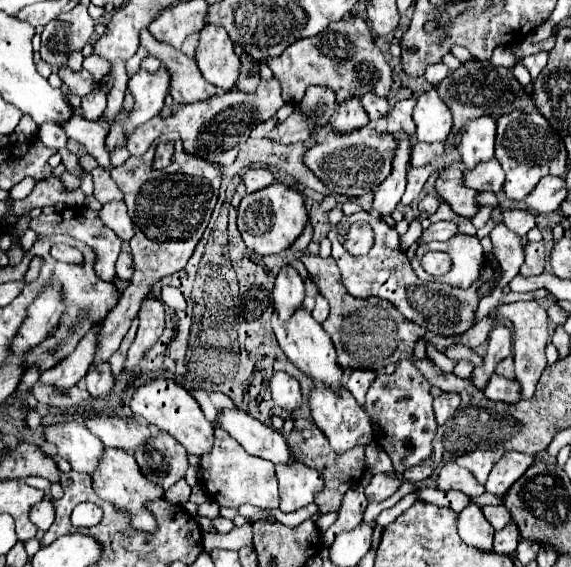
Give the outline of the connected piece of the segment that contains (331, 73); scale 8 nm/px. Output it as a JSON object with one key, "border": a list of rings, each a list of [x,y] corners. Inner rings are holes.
{"border":[[[350,16],[346,20],[332,22],[326,30],[322,30],[322,34],[296,40],[280,56],[266,60],[266,64],[280,80],[282,98],[288,104],[300,102],[302,94],[306,92],[306,86],[312,84],[332,88],[336,92],[338,102],[366,92],[388,96],[392,88],[392,70],[378,46],[374,44],[368,24],[360,16]]]}

